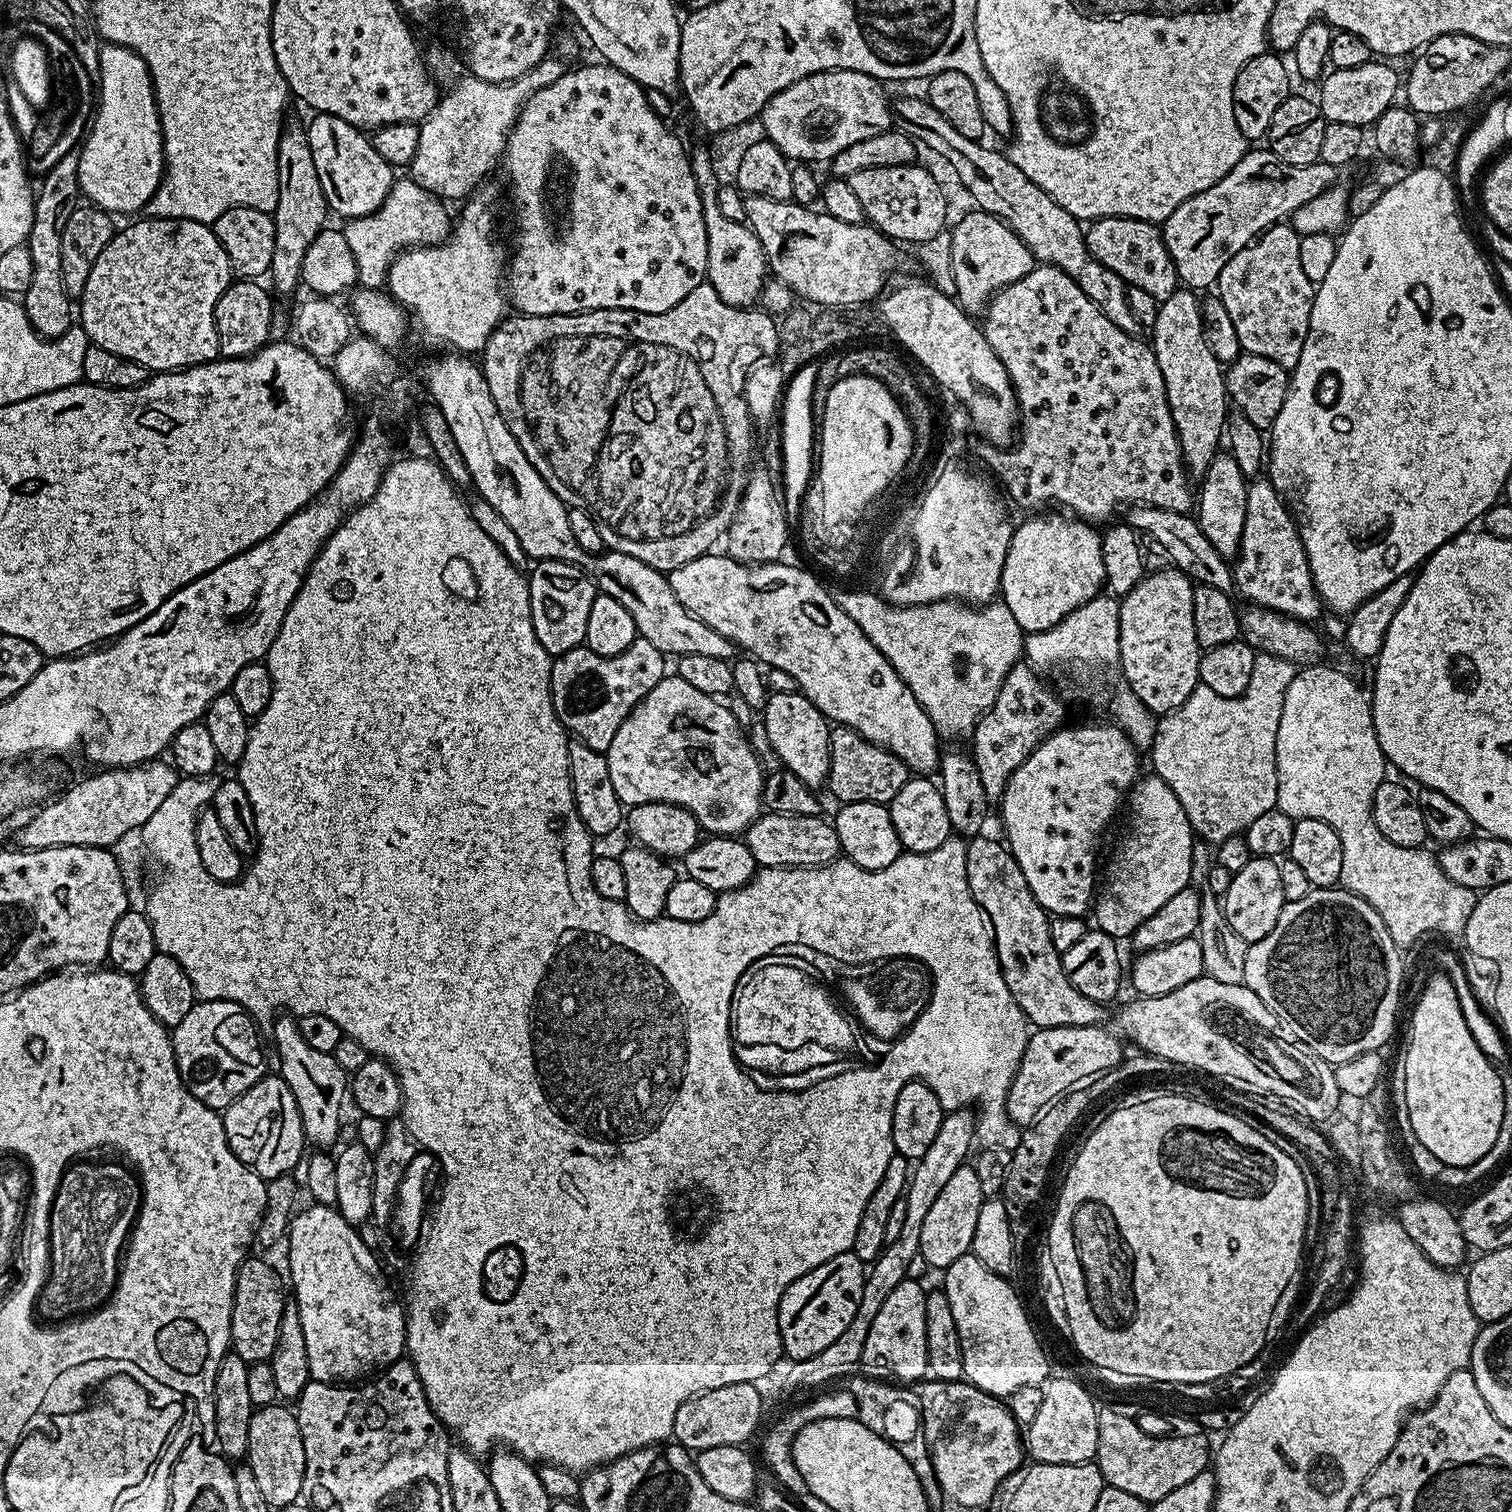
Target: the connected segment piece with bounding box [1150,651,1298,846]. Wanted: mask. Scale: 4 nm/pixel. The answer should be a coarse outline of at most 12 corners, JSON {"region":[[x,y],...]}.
{"region":[[1261,651],[1252,712],[1199,683],[1151,771],[1210,846],[1276,807],[1297,671]]}

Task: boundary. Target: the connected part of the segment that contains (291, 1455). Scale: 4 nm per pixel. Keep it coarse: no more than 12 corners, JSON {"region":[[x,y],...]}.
{"region":[[257,1407],[246,1462],[272,1510],[304,1491],[295,1411]]}

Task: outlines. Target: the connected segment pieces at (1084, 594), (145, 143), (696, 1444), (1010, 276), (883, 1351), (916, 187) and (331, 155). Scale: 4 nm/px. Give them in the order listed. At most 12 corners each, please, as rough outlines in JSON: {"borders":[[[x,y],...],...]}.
{"borders":[[[1080,518],[1015,525],[999,595],[1050,630],[1105,587],[1101,535]],[[101,47],[83,199],[147,209],[164,176],[150,70]],[[756,1384],[682,1402],[671,1439],[693,1454],[747,1445],[764,1412]],[[977,211],[950,228],[955,299],[985,311],[1038,261]],[[906,1279],[874,1317],[866,1369],[929,1375],[926,1288]],[[919,163],[858,170],[865,221],[915,246],[945,231],[946,201]],[[317,112],[306,124],[329,209],[374,214],[392,165],[350,122]]]}

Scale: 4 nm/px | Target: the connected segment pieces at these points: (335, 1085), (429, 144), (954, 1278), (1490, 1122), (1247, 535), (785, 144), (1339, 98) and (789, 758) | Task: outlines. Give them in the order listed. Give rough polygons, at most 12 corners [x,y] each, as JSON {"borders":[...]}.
{"borders":[[[271,1021],[278,1074],[304,1138],[320,1150],[340,1136],[350,1076],[313,1050],[299,1023]],[[549,54],[510,82],[464,77],[420,124],[410,178],[471,197],[524,103],[558,82]],[[943,1269],[967,1383],[997,1398],[1050,1376],[1009,1277]],[[1427,977],[1402,1095],[1418,1141],[1463,1170],[1504,1117],[1458,994]],[[1249,483],[1235,591],[1316,622],[1322,601],[1288,505]],[[815,72],[774,94],[763,135],[792,162],[830,162],[889,131],[885,85]],[[1373,58],[1318,84],[1325,121],[1375,125],[1402,88]],[[799,692],[771,693],[764,736],[806,786],[825,787],[829,721]]]}

